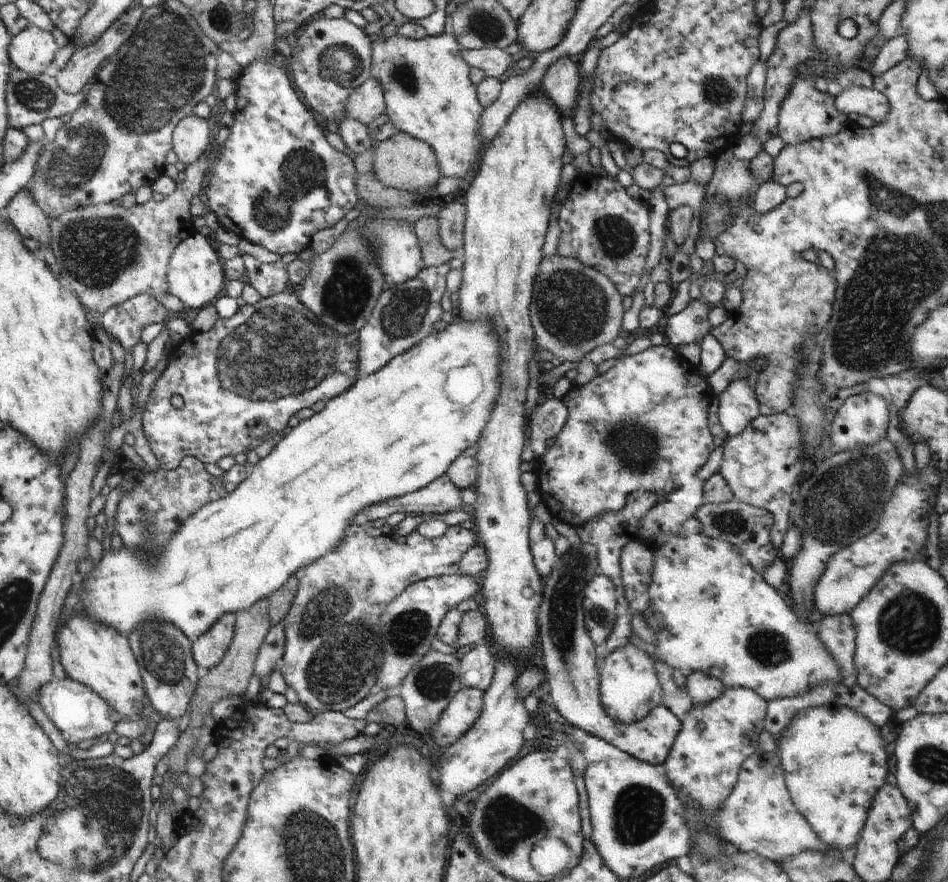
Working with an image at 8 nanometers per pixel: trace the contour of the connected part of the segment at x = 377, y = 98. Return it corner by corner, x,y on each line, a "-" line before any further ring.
371,76
348,96
344,119
352,118
360,124
368,125
374,122
384,110
386,107
382,86

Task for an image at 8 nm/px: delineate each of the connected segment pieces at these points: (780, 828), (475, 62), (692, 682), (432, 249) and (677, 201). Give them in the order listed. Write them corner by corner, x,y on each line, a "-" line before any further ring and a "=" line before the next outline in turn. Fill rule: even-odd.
770,747
759,748
744,760
732,794
712,816
712,830
742,852
755,852
780,866
784,858
792,858
806,850
822,852
838,860
848,860
852,855
826,846
808,820
796,810
786,788
780,757
=
483,48
483,49
476,49
476,50
470,50
470,49
460,49
460,54
462,54
462,58
464,58
464,62
468,64
471,68
476,68
482,70
482,72
485,72
485,74
488,77
494,77
499,78
506,72
506,70
510,66
516,66
516,61
512,60
510,58
510,54
505,52
502,49
499,48
=
693,671
687,676
684,686
692,700
692,706
704,706
708,702
714,702
726,690
723,682
700,671
=
424,216
414,223
412,226
418,242
420,242
420,250
422,250
422,258
424,264
430,268
432,266
442,266
444,262
449,262
452,258
458,256
452,250
448,250
438,234
438,216
=
689,180
668,187
661,186
659,190
663,192
670,211
680,206
689,206
694,211
694,216
701,216
702,203
706,196
706,189
702,184

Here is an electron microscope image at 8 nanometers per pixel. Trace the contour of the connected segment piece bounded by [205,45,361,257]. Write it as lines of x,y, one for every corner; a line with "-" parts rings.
274,45
274,56
268,60
268,58
258,58
254,60
250,66
246,66
241,71
239,77
234,81
236,83
236,107
233,110
234,123
230,136
228,136
226,142
224,142
224,148
220,150
220,156
218,156
218,162
212,170
212,178
208,187
205,188
206,198
208,198
207,209
211,212
211,220
216,225
221,225
223,228
234,234
238,234
241,239
246,239
257,244
270,252
281,255
282,257
288,253
298,254
304,251
311,244
312,236
319,230
324,228
330,228
335,224
338,224
344,217
351,217
354,210
361,204
358,198
358,192
356,192
356,186
354,186
354,178
356,178
357,172
355,168
355,160
351,159
343,152
338,152
334,148
322,131
322,127
316,122
310,110
306,108
306,105
300,100
298,92
294,89
293,81
288,73
286,67
286,57
282,53
278,52

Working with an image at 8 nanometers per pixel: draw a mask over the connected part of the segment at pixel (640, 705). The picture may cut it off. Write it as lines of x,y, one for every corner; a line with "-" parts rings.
628,643
604,658
599,667
599,679
600,704
604,712
620,724
640,722
653,708
661,704
663,692
656,676
654,660
633,644

